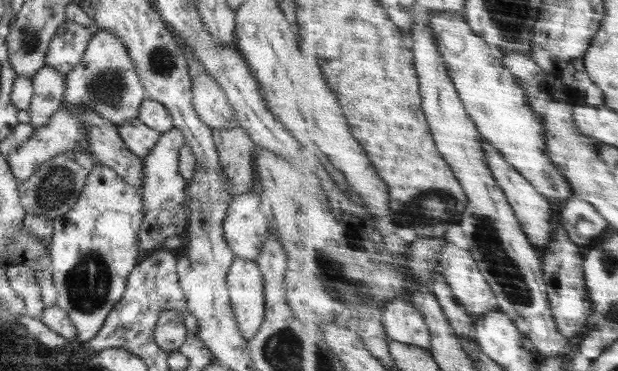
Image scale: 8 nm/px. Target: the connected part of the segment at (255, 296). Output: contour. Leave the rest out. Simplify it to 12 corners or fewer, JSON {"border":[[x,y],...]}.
{"border":[[235,257],[227,288],[240,335],[248,341],[265,316],[258,264]]}

